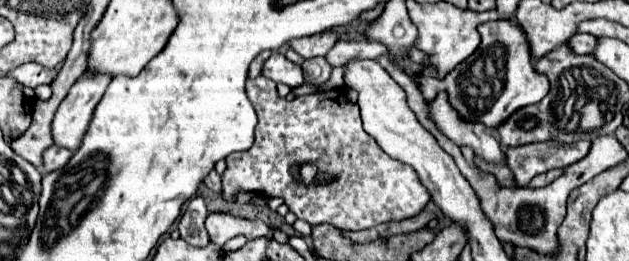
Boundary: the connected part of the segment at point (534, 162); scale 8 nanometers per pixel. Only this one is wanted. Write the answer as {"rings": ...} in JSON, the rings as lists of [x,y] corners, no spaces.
{"rings":[[[557,141],[529,143],[525,147],[507,147],[507,167],[513,171],[519,187],[525,187],[537,173],[571,165],[589,153],[591,141],[561,145]]]}

